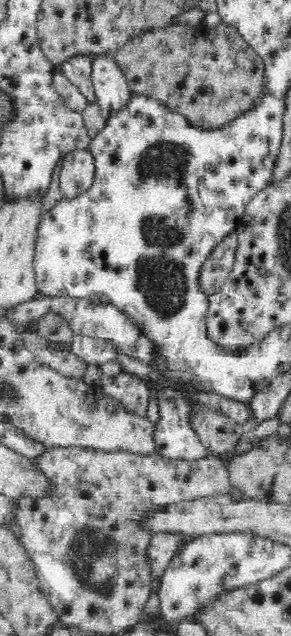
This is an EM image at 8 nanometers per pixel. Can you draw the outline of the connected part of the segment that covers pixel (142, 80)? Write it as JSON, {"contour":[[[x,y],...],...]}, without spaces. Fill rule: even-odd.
{"contour":[[[221,22],[217,28],[205,24],[165,28],[133,34],[111,57],[123,71],[132,94],[155,97],[172,111],[182,114],[191,124],[203,129],[214,129],[246,111],[264,89],[264,64],[259,54],[237,31],[237,27]]]}

